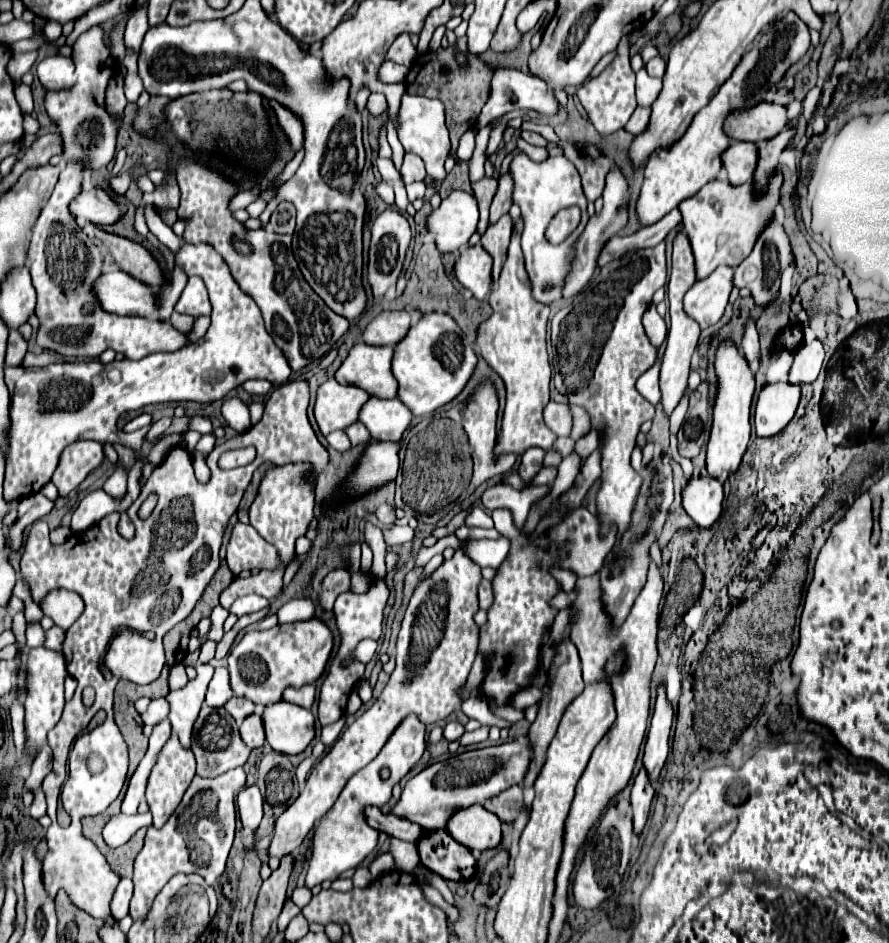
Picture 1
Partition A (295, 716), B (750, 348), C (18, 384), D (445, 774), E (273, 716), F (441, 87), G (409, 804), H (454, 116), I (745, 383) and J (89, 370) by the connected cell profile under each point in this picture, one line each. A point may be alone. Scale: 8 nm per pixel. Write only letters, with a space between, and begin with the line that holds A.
A E
B
C J
D G
F H
I

